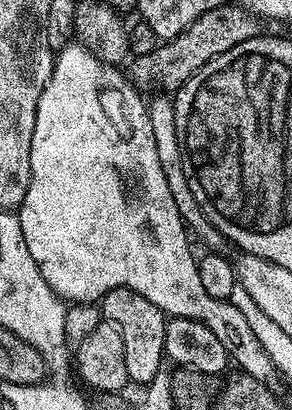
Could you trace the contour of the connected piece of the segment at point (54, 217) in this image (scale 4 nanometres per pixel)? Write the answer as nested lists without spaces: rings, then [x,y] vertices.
[[[69,43],[55,54],[52,74],[38,101],[38,111],[34,119],[34,139],[30,143],[30,187],[26,187],[26,199],[21,203],[18,212],[22,232],[26,235],[26,244],[30,246],[30,255],[34,255],[34,263],[38,263],[38,271],[42,271],[42,279],[46,279],[46,283],[50,283],[53,291],[65,302],[96,303],[101,300],[99,297],[104,297],[107,293],[115,294],[121,287],[131,287],[134,291],[138,291],[138,295],[146,295],[146,299],[150,299],[150,303],[154,303],[154,307],[158,307],[168,317],[194,319],[206,323],[210,331],[214,331],[214,335],[222,339],[222,347],[226,347],[231,360],[235,364],[237,361],[243,372],[249,373],[259,381],[271,382],[271,377],[274,377],[272,360],[270,355],[266,355],[266,347],[258,343],[258,335],[254,335],[250,323],[246,323],[246,315],[242,315],[242,311],[238,311],[238,307],[234,307],[231,300],[214,299],[206,295],[202,287],[202,279],[198,276],[196,266],[198,257],[197,254],[192,254],[192,245],[188,242],[189,230],[178,215],[174,195],[170,195],[166,175],[162,175],[162,167],[158,164],[158,151],[154,151],[154,131],[150,127],[150,115],[145,98],[117,66],[106,64],[79,43]]]

